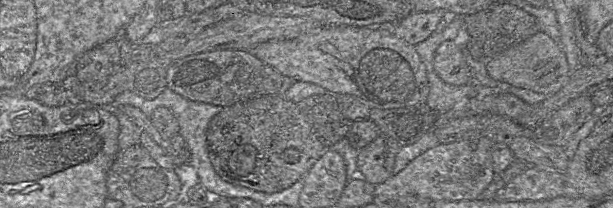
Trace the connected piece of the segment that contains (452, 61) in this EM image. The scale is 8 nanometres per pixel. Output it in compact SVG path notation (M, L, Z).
M446 40L437 48L434 70L444 82L451 85L465 85L473 82L469 66L454 40Z

